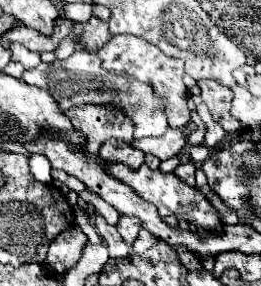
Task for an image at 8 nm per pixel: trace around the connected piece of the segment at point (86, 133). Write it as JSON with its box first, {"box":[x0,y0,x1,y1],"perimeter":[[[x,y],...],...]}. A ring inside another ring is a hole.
{"box":[65,105,135,155],"perimeter":[[[77,105],[65,111],[65,115],[69,117],[73,129],[85,137],[85,147],[83,147],[85,155],[97,155],[99,147],[109,139],[119,139],[125,143],[133,139],[133,129],[135,129],[133,119],[115,105]]]}

